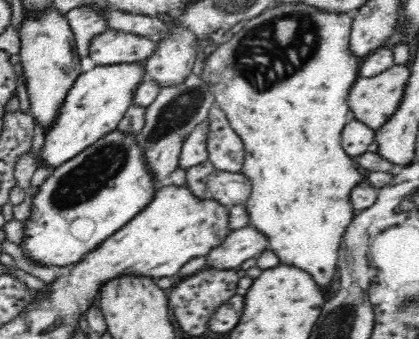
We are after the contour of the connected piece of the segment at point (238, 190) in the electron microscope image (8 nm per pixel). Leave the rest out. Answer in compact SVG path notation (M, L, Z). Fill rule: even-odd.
M214 169L207 178L207 187L215 201L227 206L241 205L249 200L252 185L243 173Z

